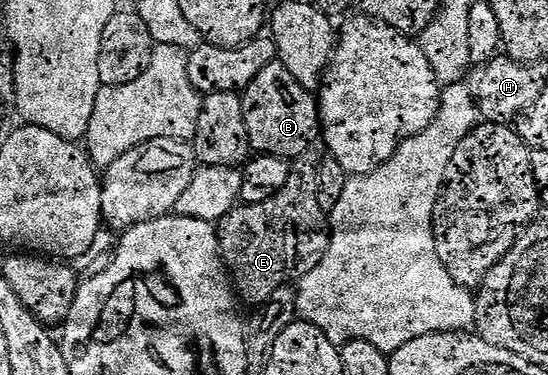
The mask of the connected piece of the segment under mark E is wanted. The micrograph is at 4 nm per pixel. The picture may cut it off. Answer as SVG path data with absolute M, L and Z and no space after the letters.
M312 150L306 152L304 156L294 157L291 165L291 173L289 174L289 182L285 182L285 186L281 186L281 190L277 194L273 194L273 198L269 198L265 202L257 202L256 204L240 203L233 211L218 221L217 231L219 234L219 254L223 257L223 262L227 266L228 273L233 281L233 287L244 301L245 299L251 303L251 306L265 304L267 299L276 292L278 288L286 288L292 282L299 281L305 274L309 274L309 270L313 270L313 266L317 266L321 262L321 258L325 258L325 254L329 250L329 242L331 241L331 230L329 227L328 213L321 210L321 198L319 197L319 161L320 153Z

